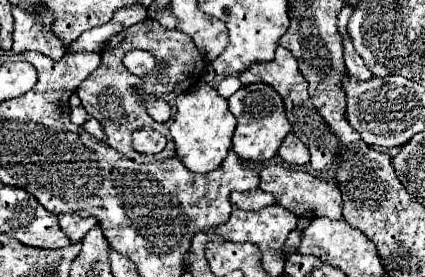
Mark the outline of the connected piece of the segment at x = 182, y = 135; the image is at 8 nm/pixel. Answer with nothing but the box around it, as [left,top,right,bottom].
[170,83,236,173]

